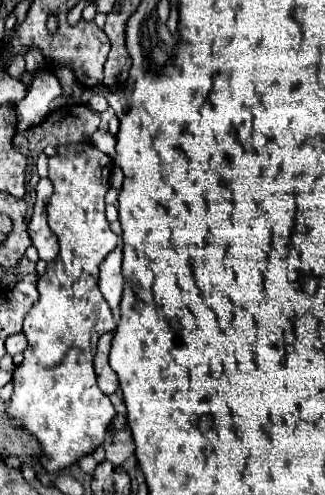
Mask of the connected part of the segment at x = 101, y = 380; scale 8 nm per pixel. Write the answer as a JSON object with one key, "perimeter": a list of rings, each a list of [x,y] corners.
{"perimeter":[[[105,333],[101,335],[99,339],[99,345],[97,345],[97,353],[95,353],[95,375],[97,375],[97,383],[101,387],[103,393],[111,395],[119,389],[119,381],[117,381],[117,375],[115,371],[109,367],[109,361],[107,361],[107,355],[109,355],[109,347],[111,347],[111,335]]]}

